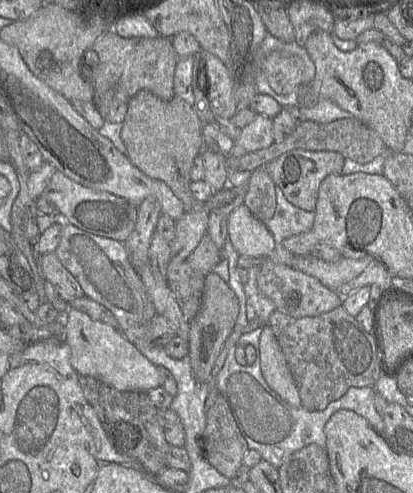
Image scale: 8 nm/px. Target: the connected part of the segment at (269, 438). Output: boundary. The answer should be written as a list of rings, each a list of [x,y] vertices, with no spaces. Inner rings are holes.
[[[263,327],[243,334],[237,344],[252,344],[256,350],[256,360],[251,366],[242,366],[236,361],[236,347],[230,348],[224,365],[215,378],[217,391],[226,400],[235,422],[245,438],[248,448],[257,451],[263,460],[279,468],[287,458],[299,449],[317,444],[326,449],[324,427],[329,418],[340,409],[354,411],[365,418],[381,435],[385,436],[383,419],[374,406],[376,390],[373,386],[351,387],[338,400],[331,402],[322,411],[308,411],[303,406],[295,407],[284,401],[266,383],[260,368],[259,344]]]

